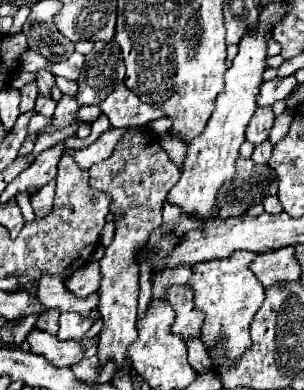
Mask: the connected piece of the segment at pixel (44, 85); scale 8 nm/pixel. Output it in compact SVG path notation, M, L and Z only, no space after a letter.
M40 69L40 71L36 71L36 83L38 83L38 89L42 95L50 95L50 89L54 85L54 75L46 69Z

